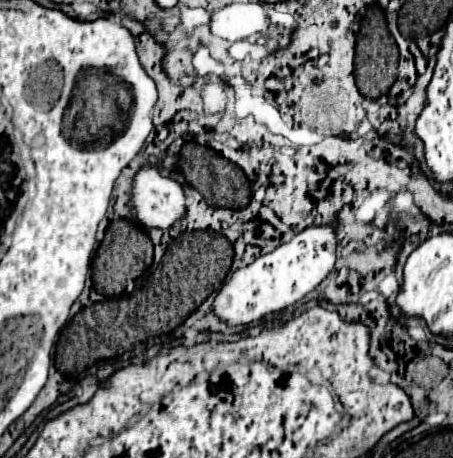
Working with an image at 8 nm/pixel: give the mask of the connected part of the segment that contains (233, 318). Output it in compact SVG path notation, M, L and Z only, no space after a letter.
M338 220L308 226L306 230L296 234L288 244L282 244L274 252L256 258L250 266L236 270L230 282L216 296L214 312L232 326L248 326L252 322L260 322L270 312L280 312L296 304L308 292L312 292L334 268L338 244L336 232Z

